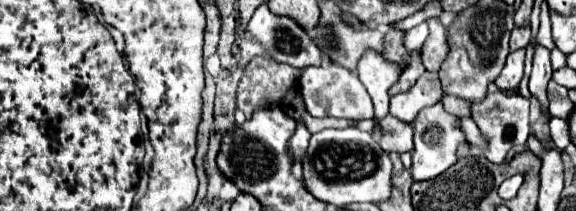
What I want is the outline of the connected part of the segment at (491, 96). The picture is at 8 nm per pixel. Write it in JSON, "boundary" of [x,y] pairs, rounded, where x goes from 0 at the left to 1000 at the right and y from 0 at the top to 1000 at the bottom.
{"boundary":[[[847,441],[837,488],[823,488],[819,498],[819,545],[823,545],[823,573],[833,602],[837,640],[847,668],[847,706],[830,706],[823,687],[802,687],[795,706],[795,735],[799,744],[809,744],[809,735],[840,735],[854,773],[872,773],[878,754],[882,716],[892,687],[910,687],[913,659],[917,659],[917,630],[920,630],[920,573],[917,573],[917,545],[920,545],[920,469],[913,469],[906,450]]]}

